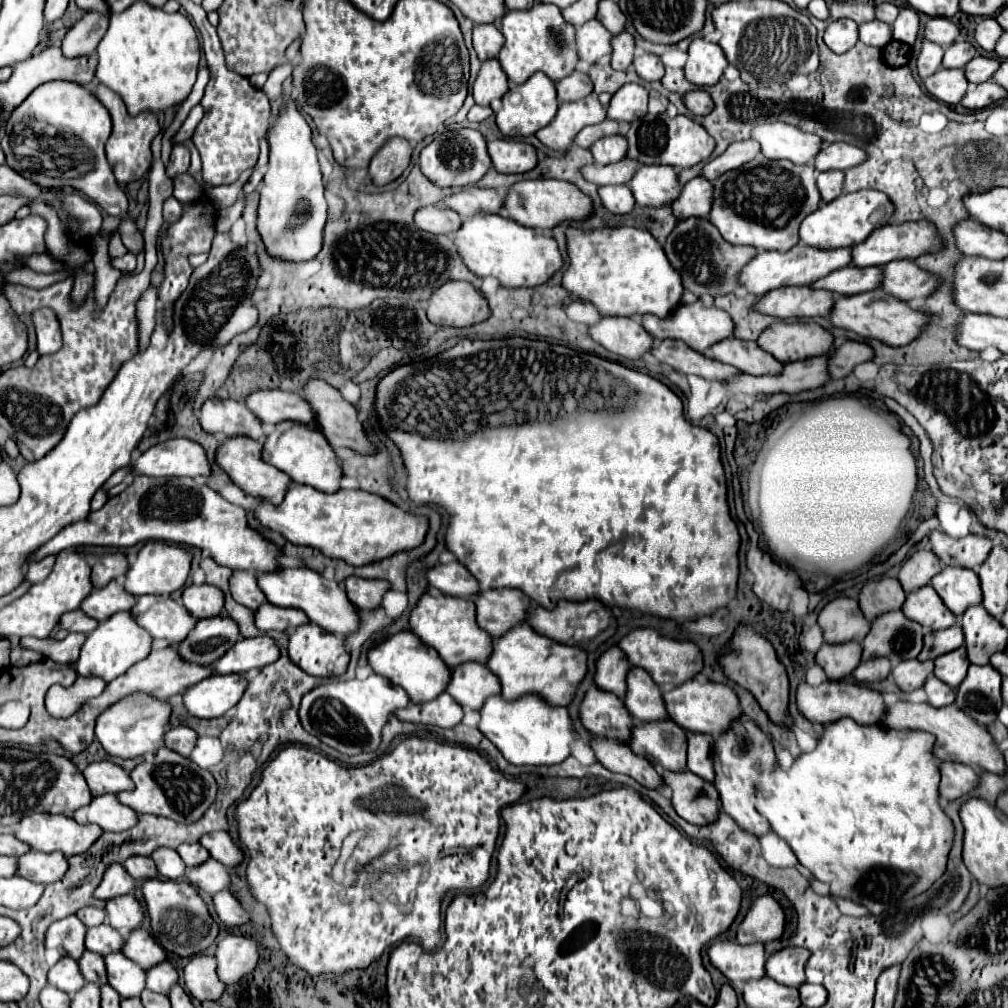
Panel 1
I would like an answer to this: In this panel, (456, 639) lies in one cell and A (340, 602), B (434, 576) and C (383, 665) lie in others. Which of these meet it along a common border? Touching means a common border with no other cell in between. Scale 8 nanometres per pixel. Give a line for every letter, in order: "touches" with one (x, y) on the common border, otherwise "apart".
A: apart
B: touches (457, 595)
C: touches (430, 647)

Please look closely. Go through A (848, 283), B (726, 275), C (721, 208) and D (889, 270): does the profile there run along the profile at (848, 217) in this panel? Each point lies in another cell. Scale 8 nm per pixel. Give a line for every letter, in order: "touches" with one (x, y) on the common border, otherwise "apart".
A: apart
B: apart
C: touches (803, 220)
D: apart

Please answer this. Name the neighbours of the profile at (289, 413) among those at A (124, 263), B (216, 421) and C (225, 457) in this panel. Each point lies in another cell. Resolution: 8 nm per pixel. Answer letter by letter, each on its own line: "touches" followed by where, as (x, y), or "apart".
A: apart
B: touches (251, 412)
C: apart

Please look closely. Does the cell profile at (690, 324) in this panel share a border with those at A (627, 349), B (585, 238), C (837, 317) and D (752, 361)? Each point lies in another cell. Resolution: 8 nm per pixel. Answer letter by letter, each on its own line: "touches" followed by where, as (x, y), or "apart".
A: touches (646, 330)
B: touches (658, 315)
C: apart
D: touches (718, 341)

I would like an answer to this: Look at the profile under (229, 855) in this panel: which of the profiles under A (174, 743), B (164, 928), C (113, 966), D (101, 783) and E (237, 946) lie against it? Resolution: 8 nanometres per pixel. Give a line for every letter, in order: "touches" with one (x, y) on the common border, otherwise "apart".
A: apart
B: apart
C: apart
D: apart
E: apart

